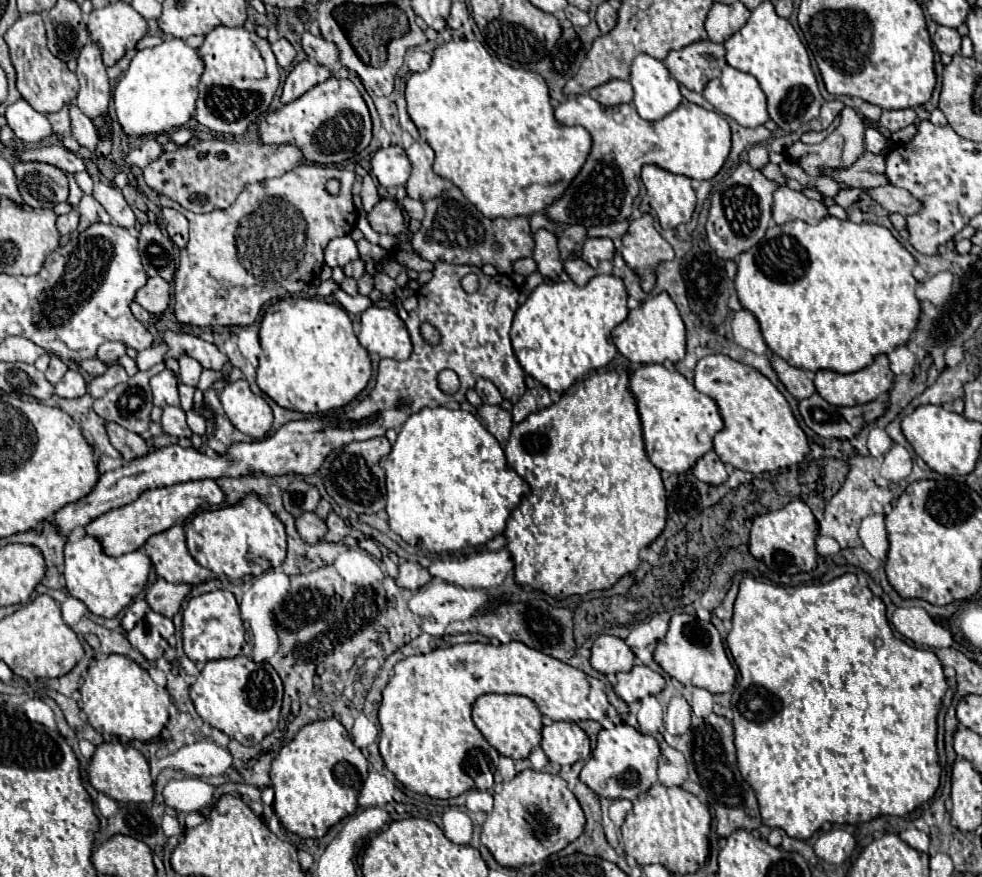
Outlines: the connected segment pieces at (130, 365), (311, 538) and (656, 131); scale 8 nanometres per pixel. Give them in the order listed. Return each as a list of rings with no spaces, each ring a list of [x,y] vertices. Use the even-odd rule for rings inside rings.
[[[123,355],[123,357],[119,357],[119,359],[115,359],[115,361],[111,361],[111,363],[105,363],[107,367],[113,367],[113,365],[121,365],[125,371],[127,371],[127,375],[131,377],[131,375],[135,375],[139,369],[135,367],[135,361],[133,359],[129,359],[127,355]]]
[[[303,513],[295,519],[295,527],[301,535],[301,539],[305,543],[317,543],[325,533],[327,533],[327,525],[323,519],[319,519],[315,513]]]
[[[575,95],[555,109],[555,117],[563,125],[583,125],[593,139],[587,163],[571,181],[565,195],[547,209],[553,221],[567,225],[593,227],[603,225],[603,215],[631,215],[645,192],[639,177],[645,163],[655,163],[669,173],[703,181],[719,173],[731,151],[729,123],[715,111],[707,111],[695,103],[683,103],[667,117],[649,123],[637,115],[631,103],[605,107],[589,95]]]

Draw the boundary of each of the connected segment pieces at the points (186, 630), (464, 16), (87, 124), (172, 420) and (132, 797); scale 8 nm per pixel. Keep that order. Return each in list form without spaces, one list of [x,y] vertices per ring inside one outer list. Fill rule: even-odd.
[[[217,589],[189,599],[187,609],[183,611],[183,649],[191,661],[207,663],[213,659],[237,657],[243,643],[245,643],[245,629],[233,593]]]
[[[453,2],[449,17],[446,21],[444,31],[440,31],[443,43],[448,43],[452,40],[452,30],[464,29],[465,24],[473,25],[470,14],[464,2]]]
[[[71,103],[69,111],[71,111],[73,137],[77,139],[79,145],[87,147],[87,145],[89,145],[89,139],[93,139],[93,129],[95,129],[95,125],[93,125],[93,121],[91,121],[75,103]]]
[[[165,407],[163,409],[163,417],[161,417],[161,425],[163,425],[163,431],[167,435],[173,435],[173,437],[191,437],[191,429],[187,427],[187,421],[185,421],[185,411],[181,407]]]
[[[101,743],[89,763],[89,781],[91,785],[115,801],[131,803],[151,803],[155,797],[153,779],[149,775],[147,759],[131,745],[121,743]]]

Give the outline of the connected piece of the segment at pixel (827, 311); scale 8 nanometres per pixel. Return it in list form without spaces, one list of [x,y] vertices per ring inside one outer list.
[[[827,215],[817,225],[803,221],[773,225],[759,245],[739,257],[735,289],[741,305],[757,317],[767,347],[789,365],[807,371],[831,369],[837,373],[853,373],[871,365],[877,355],[889,355],[895,347],[909,341],[921,313],[915,295],[915,265],[915,257],[887,227],[869,221],[841,221]]]

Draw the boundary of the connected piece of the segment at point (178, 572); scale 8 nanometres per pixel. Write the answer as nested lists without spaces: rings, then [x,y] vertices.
[[[175,523],[163,533],[149,537],[143,545],[157,577],[169,583],[191,583],[199,585],[209,579],[209,571],[201,567],[187,551],[183,523]]]

